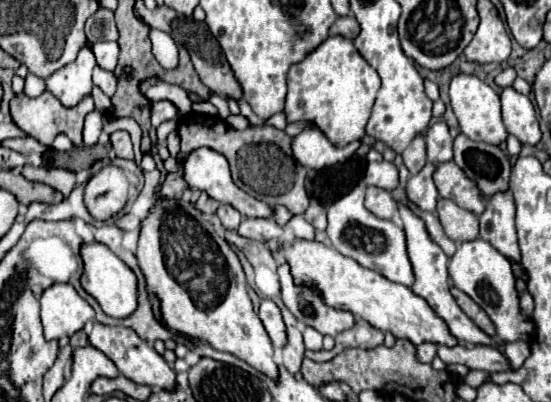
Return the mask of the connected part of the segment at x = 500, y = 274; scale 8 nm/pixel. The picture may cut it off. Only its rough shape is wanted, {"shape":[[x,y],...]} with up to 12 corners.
{"shape":[[486,240],[462,242],[452,284],[494,322],[504,342],[528,340],[512,266]]}

